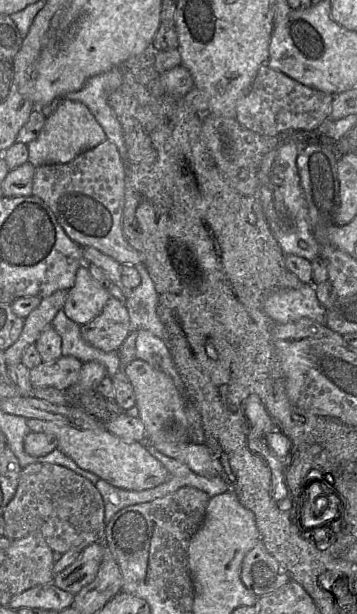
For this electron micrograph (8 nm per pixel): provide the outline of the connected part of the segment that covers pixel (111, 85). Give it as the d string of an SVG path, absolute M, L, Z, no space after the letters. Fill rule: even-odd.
M121 65L120 68L90 78L80 90L58 98L85 105L104 130L107 140L118 148L122 159L126 158L122 125L109 104L109 96L122 85L125 72Z

